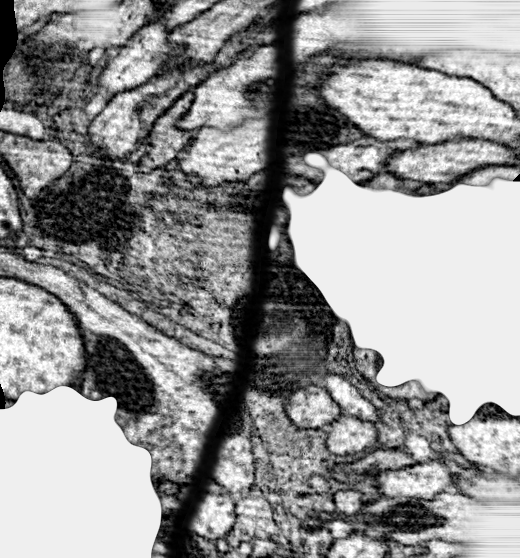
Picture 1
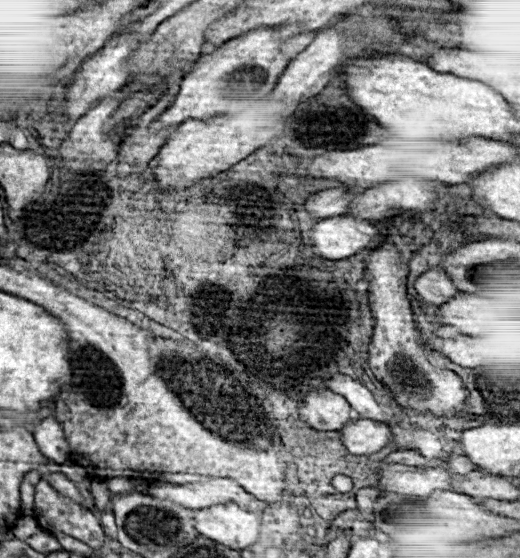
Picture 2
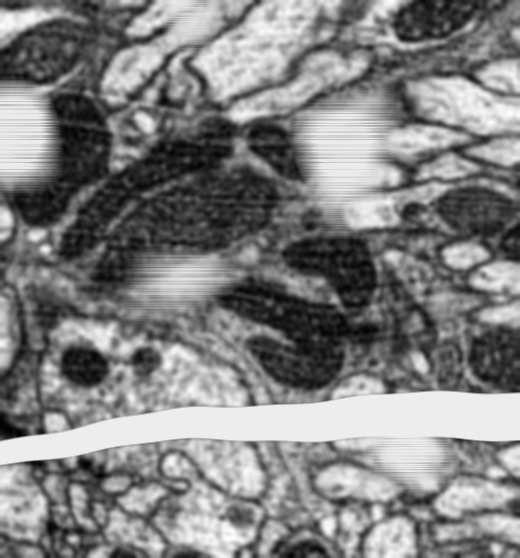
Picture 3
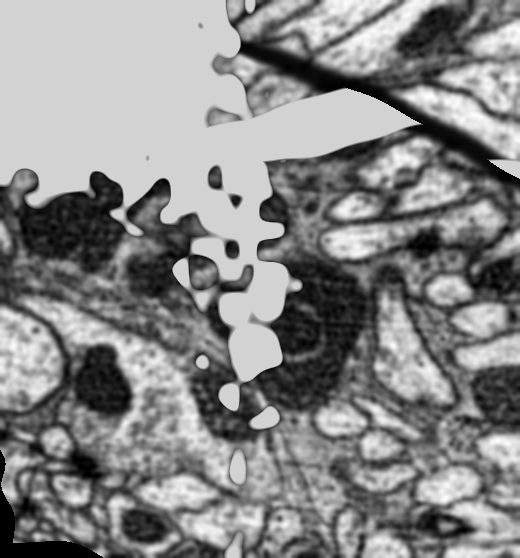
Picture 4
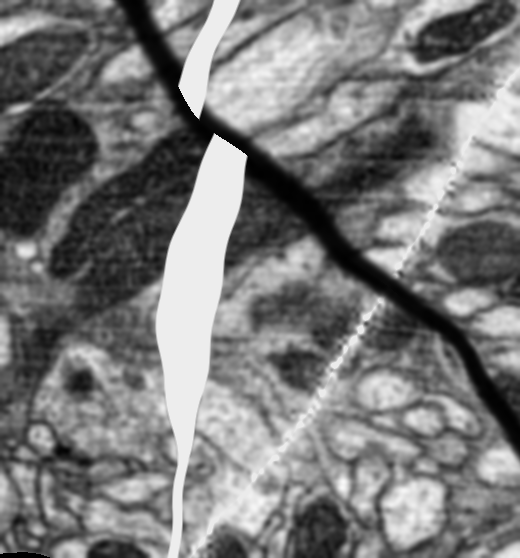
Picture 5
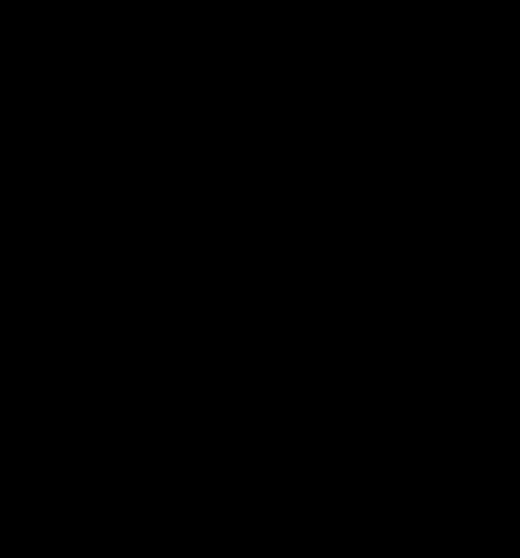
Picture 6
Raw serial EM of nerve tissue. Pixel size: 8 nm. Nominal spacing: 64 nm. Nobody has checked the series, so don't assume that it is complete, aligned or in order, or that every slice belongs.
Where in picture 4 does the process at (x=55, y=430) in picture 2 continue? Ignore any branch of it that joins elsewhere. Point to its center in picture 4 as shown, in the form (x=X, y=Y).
(x=55, y=443)

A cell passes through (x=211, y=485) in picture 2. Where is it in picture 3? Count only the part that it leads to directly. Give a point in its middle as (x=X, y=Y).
(x=142, y=498)

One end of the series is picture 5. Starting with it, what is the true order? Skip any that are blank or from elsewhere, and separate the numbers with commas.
5, 3, 4, 1, 2

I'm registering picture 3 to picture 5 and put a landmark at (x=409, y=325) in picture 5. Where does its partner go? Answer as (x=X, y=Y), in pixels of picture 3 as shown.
(x=379, y=330)

